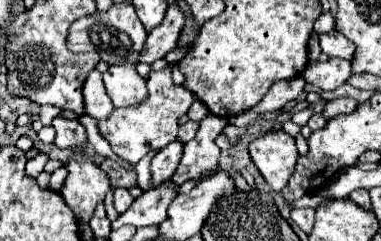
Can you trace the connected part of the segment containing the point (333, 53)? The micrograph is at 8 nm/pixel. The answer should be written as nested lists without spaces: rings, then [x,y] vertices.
[[[341,31],[329,33],[329,35],[319,35],[319,43],[323,53],[327,53],[329,57],[337,57],[337,59],[347,59],[351,61],[355,55],[355,43],[351,43]]]

